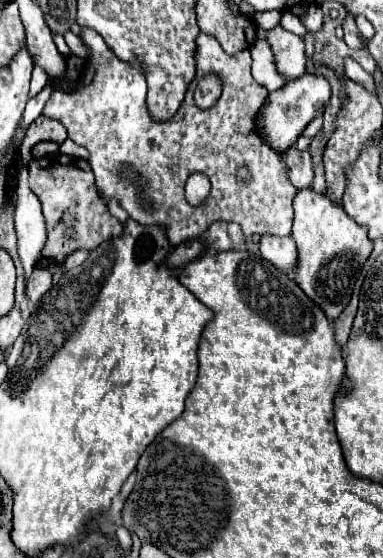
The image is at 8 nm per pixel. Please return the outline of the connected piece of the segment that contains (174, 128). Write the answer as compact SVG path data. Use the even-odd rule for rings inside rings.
M82 29L82 41L88 45L88 55L90 61L96 61L98 57L98 67L94 69L94 79L90 85L80 83L76 87L74 93L62 93L60 89L56 89L49 100L46 102L42 111L46 117L54 117L58 119L66 131L68 137L86 147L90 151L90 167L94 171L96 177L96 187L100 191L100 195L108 201L115 198L122 203L122 207L128 211L128 215L132 219L136 219L138 223L150 225L150 223L158 223L166 227L168 239L170 243L176 247L182 241L188 239L196 239L202 233L208 231L208 227L214 221L236 221L238 225L242 225L244 235L276 235L276 237L284 237L290 235L292 229L292 219L294 219L294 211L292 211L292 199L298 193L296 187L292 187L290 179L288 179L288 171L286 165L282 163L282 155L280 151L274 151L268 143L264 143L264 139L260 137L260 133L256 131L256 117L260 107L264 105L268 91L266 87L262 87L260 83L254 81L254 77L250 75L250 51L244 49L236 55L226 55L222 53L222 47L216 43L214 37L210 37L208 33L198 33L196 37L196 51L194 51L194 59L196 59L196 75L192 79L192 83L188 85L188 91L184 95L184 103L180 105L180 111L176 111L176 115L168 121L156 121L152 119L148 107L146 107L146 79L144 79L144 69L140 63L124 63L122 59L116 59L116 55L112 53L112 49L104 43L104 39L100 37L98 31ZM208 71L216 71L224 83L224 91L220 95L220 99L206 111L198 109L194 105L192 93L196 89L196 83L208 73ZM123 165L131 165L134 171L142 177L142 190L137 191L130 181L126 181L120 176L120 169ZM244 167L248 169L248 181L242 183L238 177L238 169ZM190 173L204 173L210 183L212 189L208 193L208 197L200 203L200 205L190 205L184 197L184 185ZM140 197L146 199L150 203L152 211L146 211L144 205L140 204Z

